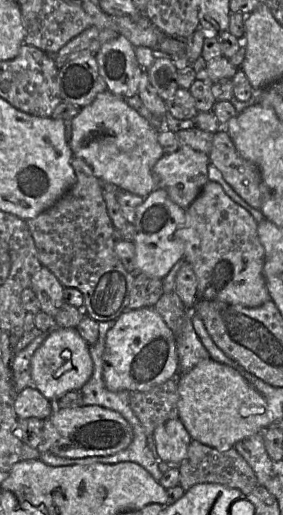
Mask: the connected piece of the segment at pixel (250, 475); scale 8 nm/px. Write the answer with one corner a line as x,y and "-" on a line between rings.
192,439
185,458
177,465
177,468
179,485
184,491
196,484
215,483
238,489
247,496
258,486
253,470
234,447
220,451

